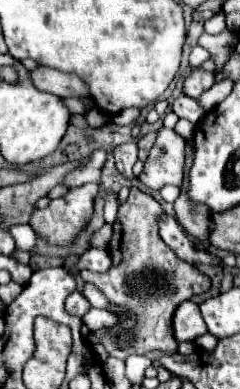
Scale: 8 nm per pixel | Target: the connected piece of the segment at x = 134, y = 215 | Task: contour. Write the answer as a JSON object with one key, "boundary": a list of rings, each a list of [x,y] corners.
{"boundary":[[[132,186],[130,196],[118,208],[118,216],[112,226],[114,232],[108,242],[112,258],[110,270],[106,274],[86,272],[86,280],[102,288],[112,304],[124,308],[120,324],[102,338],[102,344],[112,344],[116,348],[114,356],[122,360],[132,354],[148,354],[152,350],[162,350],[166,354],[178,352],[178,340],[172,330],[174,310],[184,300],[190,300],[210,288],[210,278],[188,262],[182,262],[160,238],[158,222],[162,214],[164,210],[154,196]]]}

